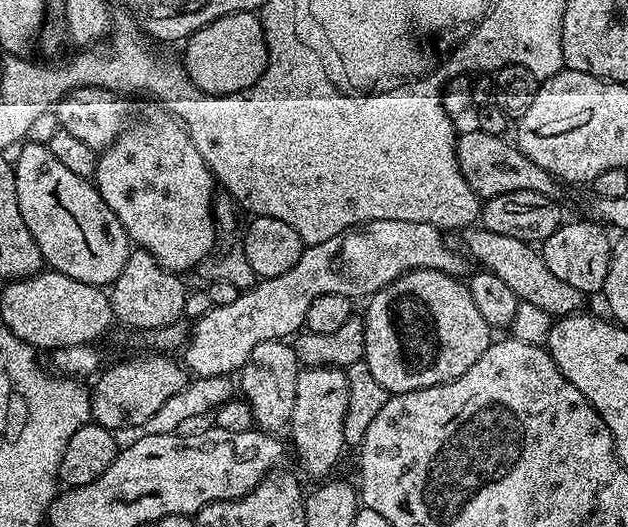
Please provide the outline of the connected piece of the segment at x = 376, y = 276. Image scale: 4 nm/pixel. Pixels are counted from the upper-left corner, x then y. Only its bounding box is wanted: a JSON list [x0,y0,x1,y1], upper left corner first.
[181,219,464,379]

